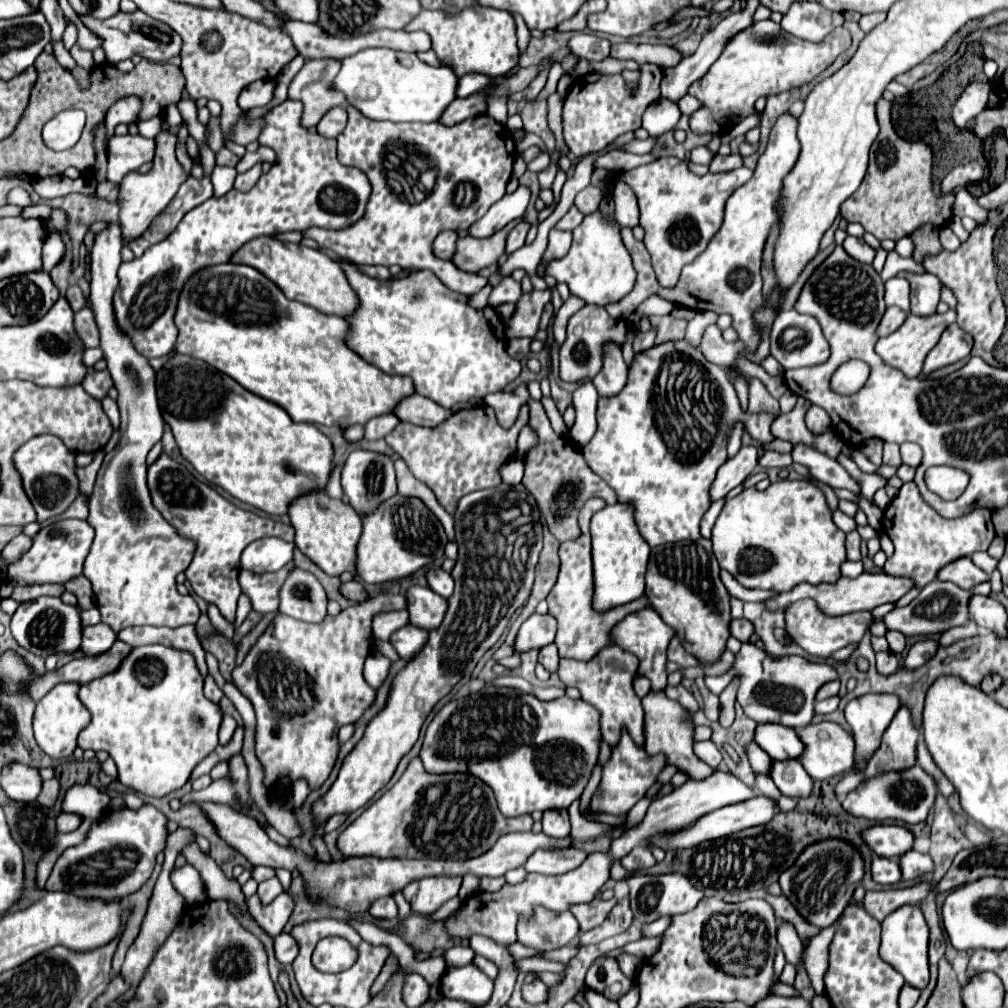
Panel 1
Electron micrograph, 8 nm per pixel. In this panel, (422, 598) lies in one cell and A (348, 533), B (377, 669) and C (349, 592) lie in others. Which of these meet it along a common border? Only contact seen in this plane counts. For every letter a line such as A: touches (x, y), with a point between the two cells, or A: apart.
A: apart
B: apart
C: apart

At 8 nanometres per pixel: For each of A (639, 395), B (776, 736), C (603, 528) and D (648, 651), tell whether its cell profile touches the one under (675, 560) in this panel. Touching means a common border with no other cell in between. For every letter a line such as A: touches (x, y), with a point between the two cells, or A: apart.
A: touches (675, 541)
B: apart
C: touches (645, 570)
D: touches (662, 619)

